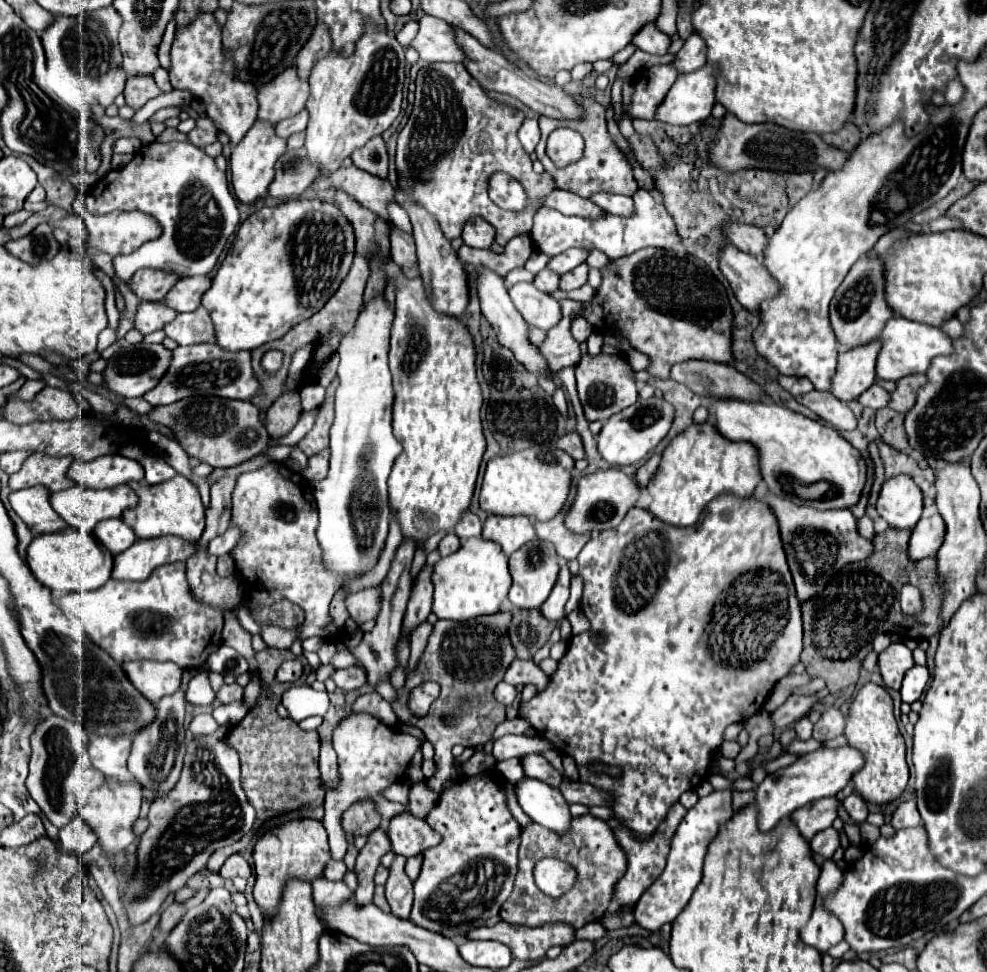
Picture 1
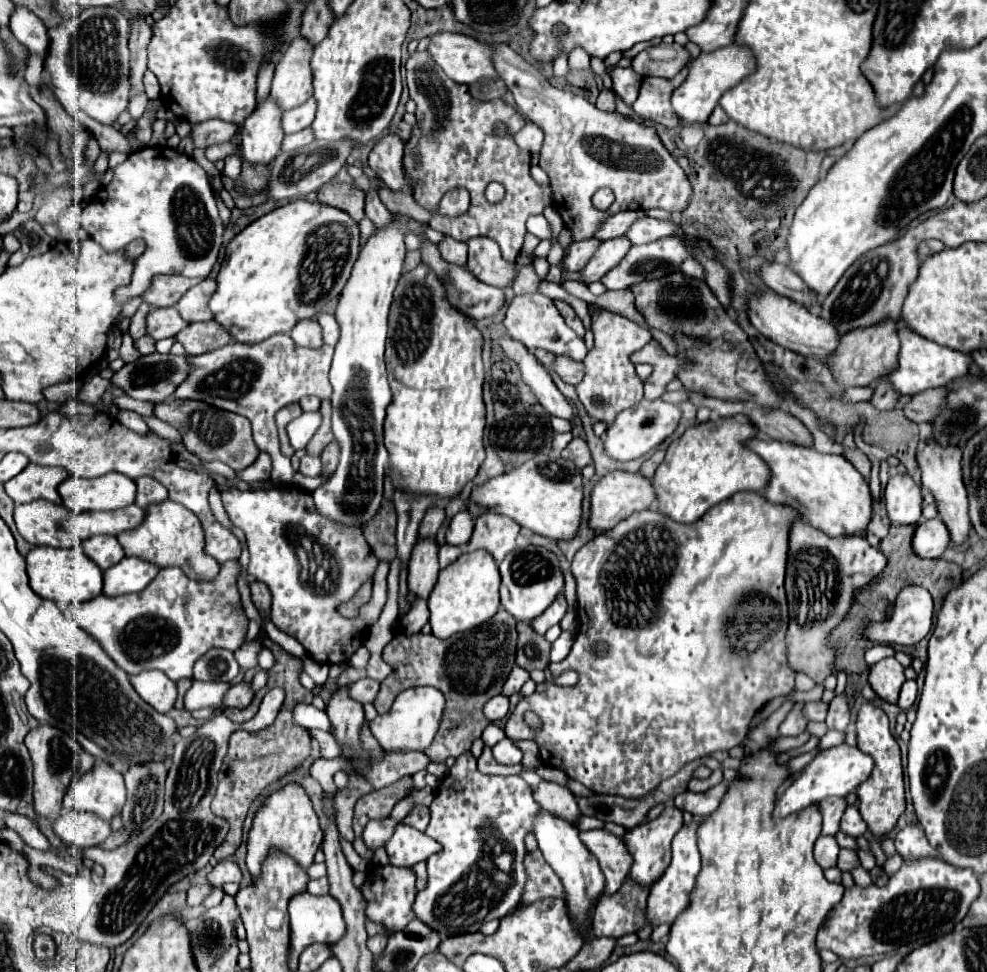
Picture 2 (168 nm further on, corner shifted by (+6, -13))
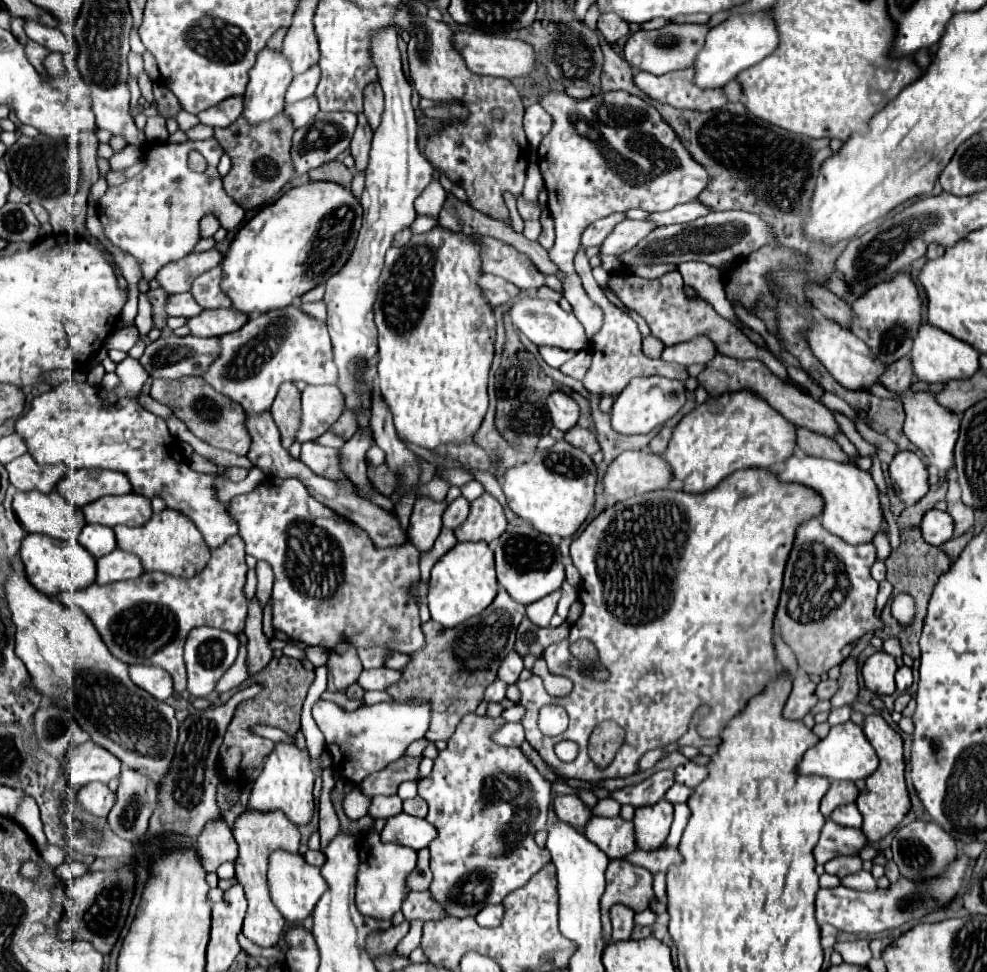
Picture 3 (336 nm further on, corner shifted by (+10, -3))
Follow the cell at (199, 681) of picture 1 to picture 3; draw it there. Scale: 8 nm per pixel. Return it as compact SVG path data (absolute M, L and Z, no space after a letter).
M244 647L244 651L240 649L236 663L220 677L220 681L218 681L218 685L214 687L214 691L216 691L218 695L220 695L220 693L226 693L226 691L230 691L230 689L236 689L244 679L248 679L248 673L246 673L246 647Z

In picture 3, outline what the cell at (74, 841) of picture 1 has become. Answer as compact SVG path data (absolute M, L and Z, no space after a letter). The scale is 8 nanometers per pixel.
M90 783L76 793L76 805L92 817L106 817L114 805L116 795L104 783Z

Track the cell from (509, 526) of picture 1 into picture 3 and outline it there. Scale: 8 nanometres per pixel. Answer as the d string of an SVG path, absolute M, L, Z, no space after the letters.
M484 493L470 503L468 519L454 533L458 541L492 543L506 531L506 525L508 519L504 515L504 507L490 493Z

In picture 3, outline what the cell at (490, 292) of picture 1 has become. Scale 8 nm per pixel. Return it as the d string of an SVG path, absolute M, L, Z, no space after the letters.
M554 389L550 393L546 405L548 405L548 411L552 415L554 427L558 427L560 431L568 431L568 429L572 429L576 425L576 421L578 421L578 405L570 395L566 395L560 389Z

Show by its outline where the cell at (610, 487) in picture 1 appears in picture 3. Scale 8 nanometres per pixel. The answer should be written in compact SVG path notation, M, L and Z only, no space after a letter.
M624 451L606 469L602 477L604 495L624 501L634 495L656 491L672 481L670 467L660 455L646 451Z

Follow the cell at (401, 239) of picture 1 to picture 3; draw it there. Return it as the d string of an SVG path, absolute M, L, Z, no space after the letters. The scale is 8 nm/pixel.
M360 115L358 117L358 127L356 127L356 133L352 137L352 145L350 145L350 151L352 151L352 157L356 161L356 173L366 173L368 169L368 163L370 163L370 143L372 143L372 129L368 125L368 121Z

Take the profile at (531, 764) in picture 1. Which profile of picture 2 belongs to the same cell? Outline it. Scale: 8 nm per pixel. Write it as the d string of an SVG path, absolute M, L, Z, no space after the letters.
M542 781L538 787L534 787L534 799L544 811L558 815L560 819L564 819L568 823L576 823L580 819L580 809L578 809L576 797L568 787Z

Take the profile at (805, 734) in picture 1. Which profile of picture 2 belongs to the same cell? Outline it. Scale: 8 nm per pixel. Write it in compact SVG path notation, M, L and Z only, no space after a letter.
M796 703L794 709L788 713L788 717L784 719L784 723L780 725L780 735L782 737L788 737L788 735L800 735L806 725L808 725L808 719L804 717L804 703Z

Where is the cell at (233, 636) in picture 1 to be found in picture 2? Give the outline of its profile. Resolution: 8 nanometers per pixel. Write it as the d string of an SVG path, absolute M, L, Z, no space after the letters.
M164 501L148 507L144 523L134 531L120 533L118 541L128 557L150 561L160 569L178 567L186 573L188 579L194 579L194 581L210 581L220 571L218 561L204 551L204 531L198 523L198 517L190 509L174 501Z

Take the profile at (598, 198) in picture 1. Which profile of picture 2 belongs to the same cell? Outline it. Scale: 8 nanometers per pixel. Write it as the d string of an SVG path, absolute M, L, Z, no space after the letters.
M638 219L630 231L626 233L626 237L632 241L632 245L644 245L644 243L652 243L656 239L674 235L680 231L680 223L672 221L672 219Z

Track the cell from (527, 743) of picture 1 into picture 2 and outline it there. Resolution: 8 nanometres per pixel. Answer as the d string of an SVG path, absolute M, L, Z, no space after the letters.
M502 739L498 741L494 747L492 747L492 753L494 753L494 759L498 763L504 763L504 765L514 765L514 763L520 763L522 761L522 751L516 747L516 743L512 739Z

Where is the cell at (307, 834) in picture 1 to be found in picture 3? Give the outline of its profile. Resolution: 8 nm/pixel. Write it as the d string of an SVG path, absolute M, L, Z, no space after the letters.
M276 743L274 751L266 757L260 775L256 777L256 781L252 785L252 795L248 799L248 809L258 811L258 813L282 811L294 825L304 827L312 821L312 817L316 813L316 803L314 803L312 789L314 789L314 775L310 771L308 753L300 751L296 745Z

